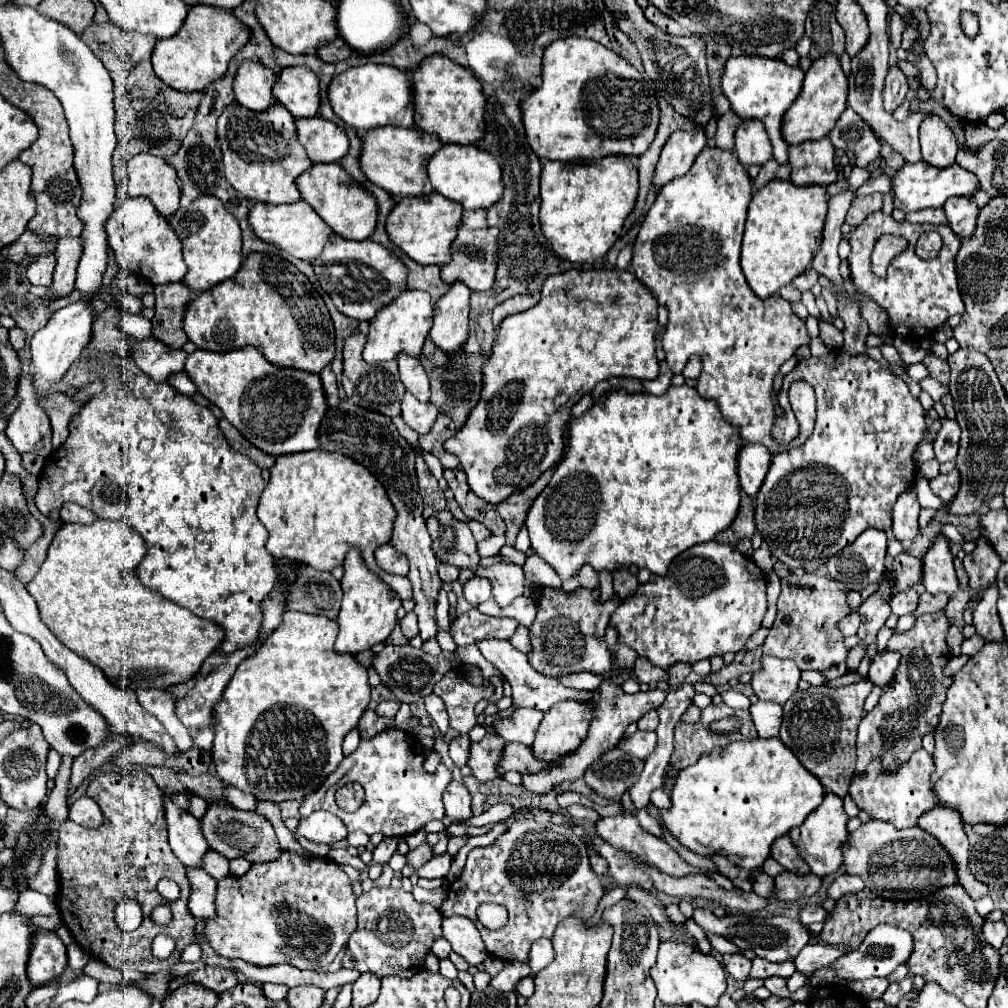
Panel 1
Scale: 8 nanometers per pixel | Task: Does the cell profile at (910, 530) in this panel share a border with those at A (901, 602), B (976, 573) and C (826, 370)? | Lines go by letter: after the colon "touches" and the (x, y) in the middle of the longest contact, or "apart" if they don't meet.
A: apart
B: apart
C: touches (893, 506)

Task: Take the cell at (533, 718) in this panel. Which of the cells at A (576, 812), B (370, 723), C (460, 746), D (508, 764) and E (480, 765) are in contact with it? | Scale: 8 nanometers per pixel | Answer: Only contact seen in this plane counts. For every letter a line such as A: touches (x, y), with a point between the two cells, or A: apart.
A: apart
B: apart
C: apart
D: touches (518, 742)
E: touches (499, 737)

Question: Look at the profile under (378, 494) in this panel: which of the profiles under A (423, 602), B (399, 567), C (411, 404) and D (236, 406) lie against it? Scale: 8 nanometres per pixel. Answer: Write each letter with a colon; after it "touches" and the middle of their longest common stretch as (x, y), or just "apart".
A: touches (373, 477)
B: touches (375, 558)
C: apart
D: touches (296, 452)

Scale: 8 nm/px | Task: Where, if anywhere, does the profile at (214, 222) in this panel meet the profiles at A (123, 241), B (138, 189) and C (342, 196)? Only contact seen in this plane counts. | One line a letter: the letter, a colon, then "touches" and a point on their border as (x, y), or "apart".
A: touches (181, 248)
B: touches (174, 213)
C: apart

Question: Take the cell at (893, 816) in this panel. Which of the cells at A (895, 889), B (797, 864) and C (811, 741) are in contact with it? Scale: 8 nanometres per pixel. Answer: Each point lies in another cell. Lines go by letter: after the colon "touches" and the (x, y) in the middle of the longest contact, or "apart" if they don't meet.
A: touches (893, 824)
B: apart
C: touches (850, 782)

